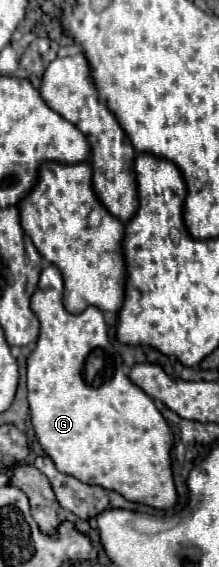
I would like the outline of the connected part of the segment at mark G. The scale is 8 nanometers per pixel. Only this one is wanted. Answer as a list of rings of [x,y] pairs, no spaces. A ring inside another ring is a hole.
[[[51,265],[41,271],[37,289],[31,295],[31,311],[37,315],[41,331],[35,349],[27,357],[27,401],[39,445],[61,473],[73,475],[81,483],[105,487],[123,495],[127,501],[171,509],[177,503],[177,491],[169,461],[173,443],[170,427],[153,401],[123,373],[121,357],[109,343],[103,313],[97,307],[87,307],[81,315],[73,315],[63,307],[61,299],[63,279],[59,269]]]

